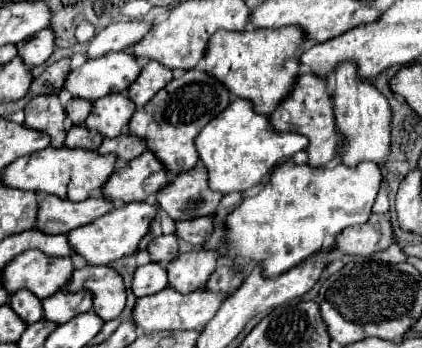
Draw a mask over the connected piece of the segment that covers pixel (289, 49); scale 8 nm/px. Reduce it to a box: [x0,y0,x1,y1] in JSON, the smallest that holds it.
[205,27,305,115]

